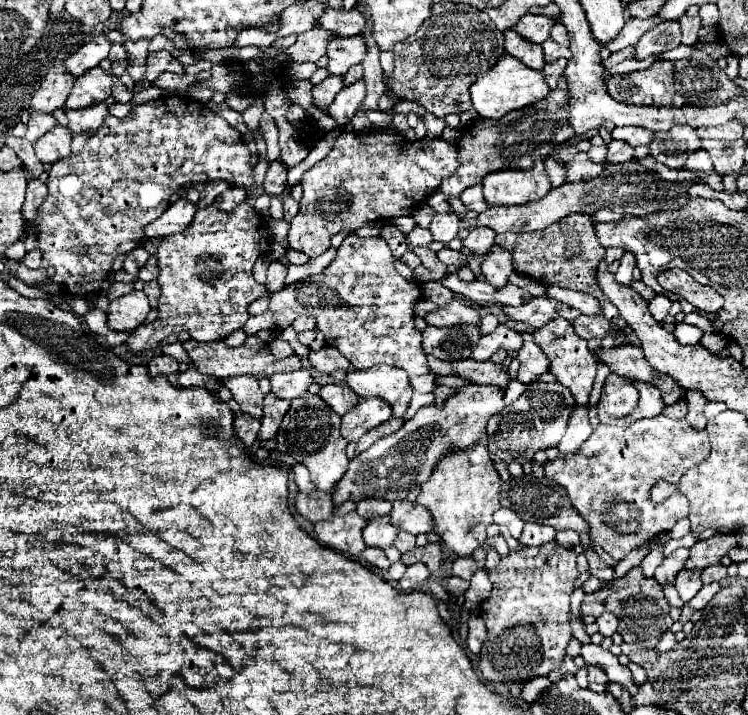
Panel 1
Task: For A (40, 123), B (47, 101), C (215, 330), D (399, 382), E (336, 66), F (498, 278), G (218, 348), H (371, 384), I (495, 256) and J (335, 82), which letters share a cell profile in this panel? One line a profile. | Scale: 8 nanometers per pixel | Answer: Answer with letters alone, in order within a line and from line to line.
A
B
C
D H
E
F I
G
J

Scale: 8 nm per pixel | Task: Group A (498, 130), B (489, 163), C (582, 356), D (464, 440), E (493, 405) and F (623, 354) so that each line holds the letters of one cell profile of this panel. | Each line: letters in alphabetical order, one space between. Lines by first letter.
A B
C
D E
F

